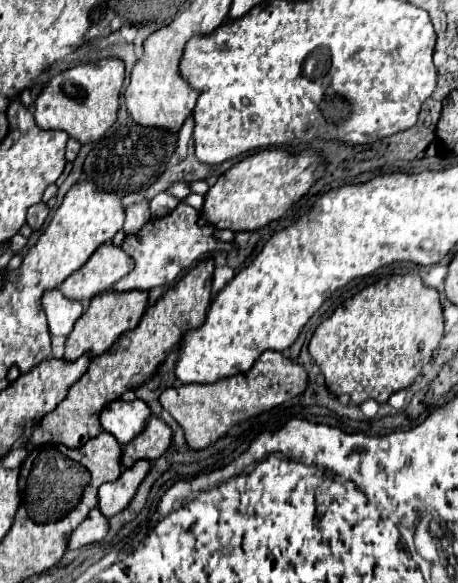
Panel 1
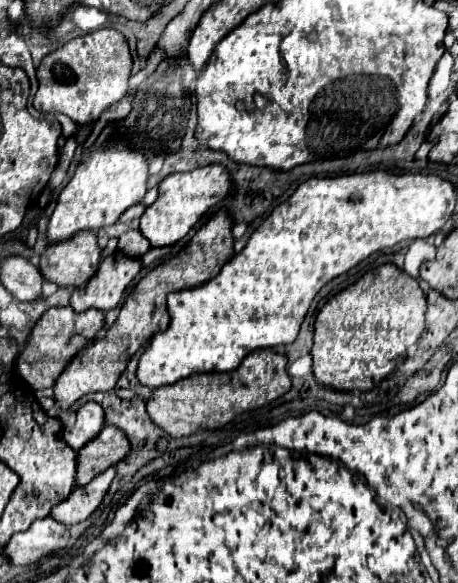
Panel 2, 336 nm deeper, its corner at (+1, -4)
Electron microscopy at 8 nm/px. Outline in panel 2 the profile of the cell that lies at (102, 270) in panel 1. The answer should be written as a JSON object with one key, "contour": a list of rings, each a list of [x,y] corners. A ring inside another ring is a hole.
{"contour":[[[78,234],[62,246],[48,246],[40,270],[46,280],[60,288],[84,288],[98,272],[102,262],[102,248],[96,234]]]}

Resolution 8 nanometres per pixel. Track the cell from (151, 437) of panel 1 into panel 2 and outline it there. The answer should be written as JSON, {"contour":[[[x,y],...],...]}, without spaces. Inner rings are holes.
{"contour":[[[104,426],[102,434],[78,452],[78,486],[86,486],[94,480],[94,476],[124,460],[130,450],[132,444],[120,428]]]}

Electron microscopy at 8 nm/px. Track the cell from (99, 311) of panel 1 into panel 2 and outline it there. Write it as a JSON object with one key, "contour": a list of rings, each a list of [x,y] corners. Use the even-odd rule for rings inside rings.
{"contour":[[[70,306],[66,308],[50,308],[34,326],[32,336],[28,340],[26,350],[20,352],[16,370],[20,378],[32,386],[34,390],[46,390],[52,388],[58,376],[66,370],[66,366],[74,360],[74,356],[90,346],[96,340],[96,334],[104,328],[104,312],[90,308],[82,314],[74,314]],[[42,346],[42,348],[40,348]],[[42,352],[42,354],[40,354]]]}

